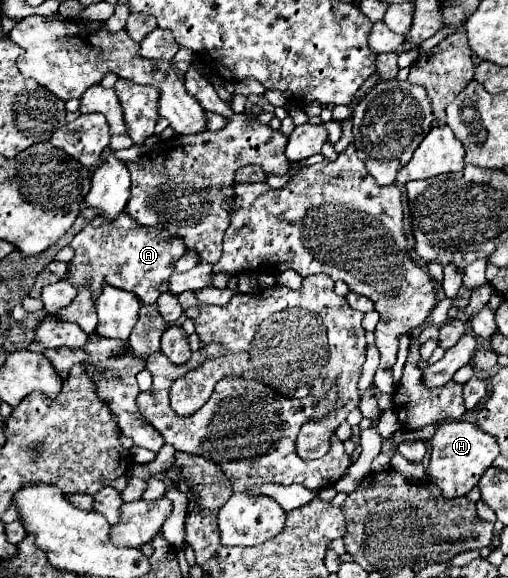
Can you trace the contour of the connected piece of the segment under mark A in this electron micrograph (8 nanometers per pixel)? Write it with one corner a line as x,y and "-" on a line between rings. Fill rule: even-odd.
127,211
117,215
115,221
97,215
73,237
69,247
75,251
75,257
69,261
63,281
71,283
77,291
89,287
93,301
101,293
101,287
113,285
135,293
143,303
155,303
161,293
169,291
167,283
175,271
175,263
187,251
181,237
169,237
165,229
139,225
131,215
127,215

